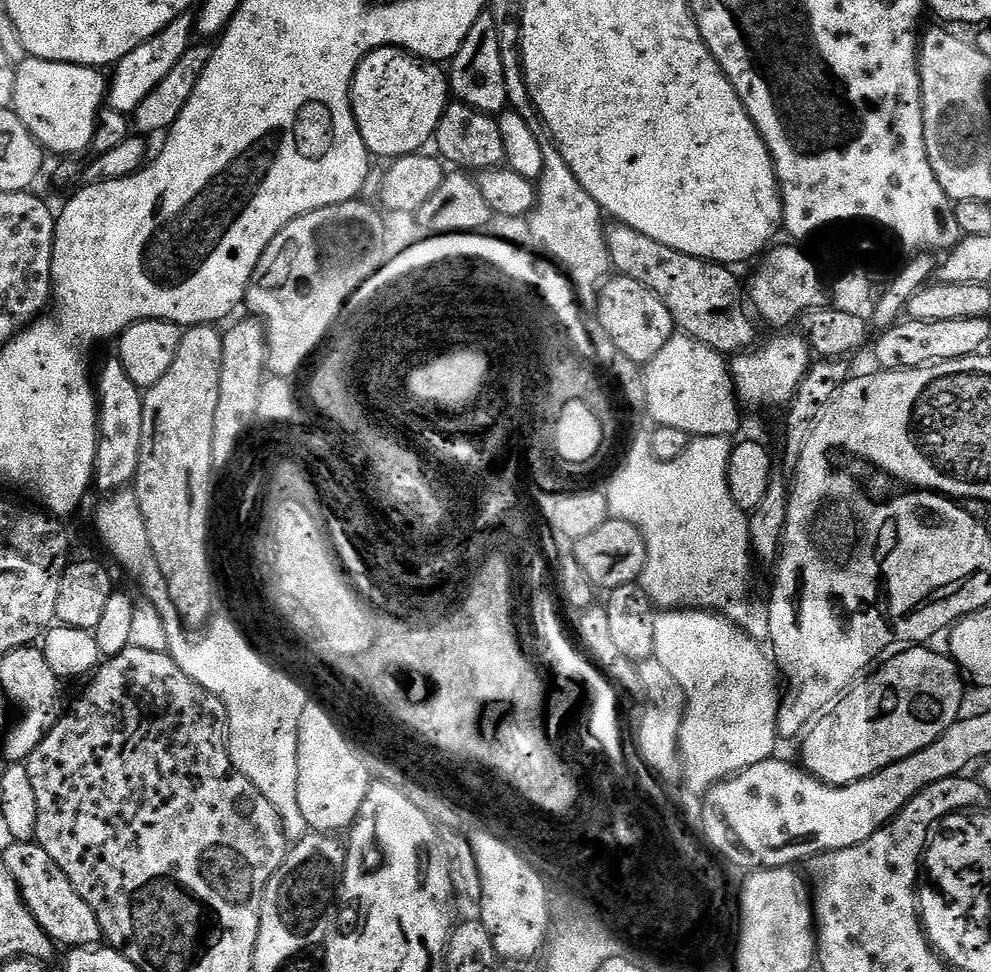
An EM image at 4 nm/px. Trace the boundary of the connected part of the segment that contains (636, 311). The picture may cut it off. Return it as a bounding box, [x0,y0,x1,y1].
[594,274,678,366]

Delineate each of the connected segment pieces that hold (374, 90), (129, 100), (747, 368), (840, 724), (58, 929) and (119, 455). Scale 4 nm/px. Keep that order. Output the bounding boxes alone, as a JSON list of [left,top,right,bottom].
[[352,48,450,158],[107,14,194,114],[730,334,814,409],[800,646,966,784],[2,842,104,949],[95,358,145,494]]

